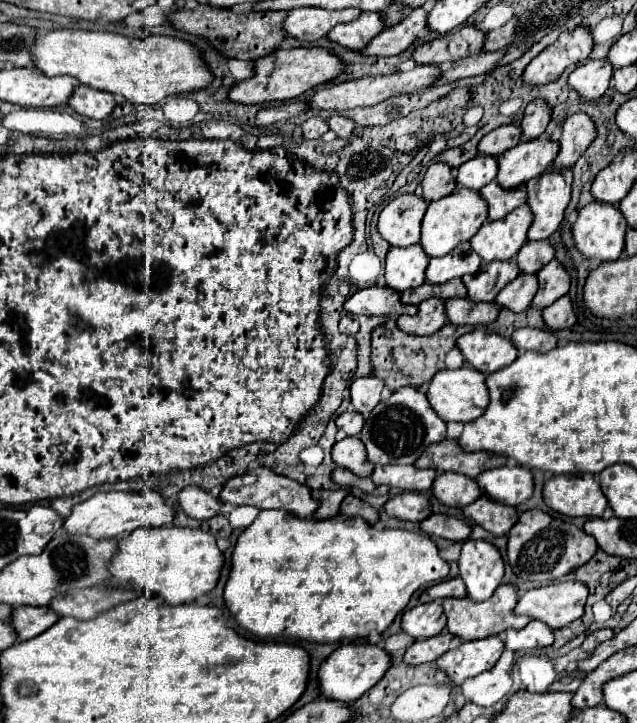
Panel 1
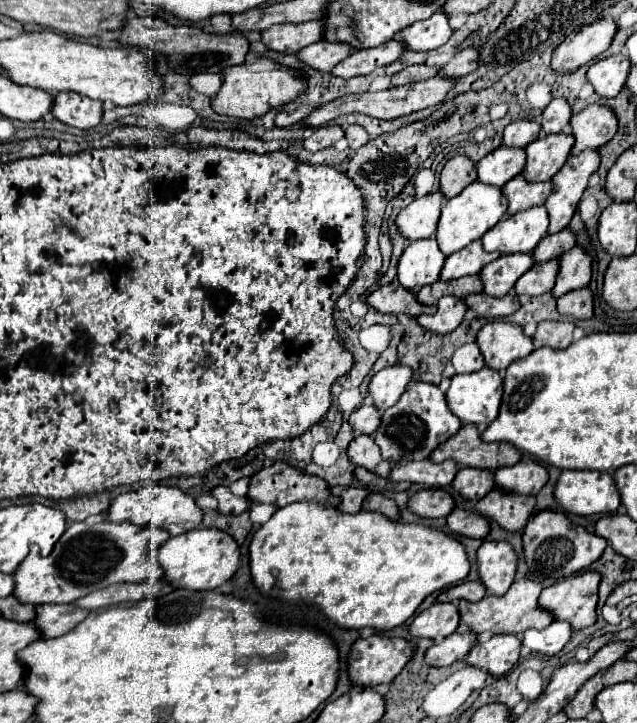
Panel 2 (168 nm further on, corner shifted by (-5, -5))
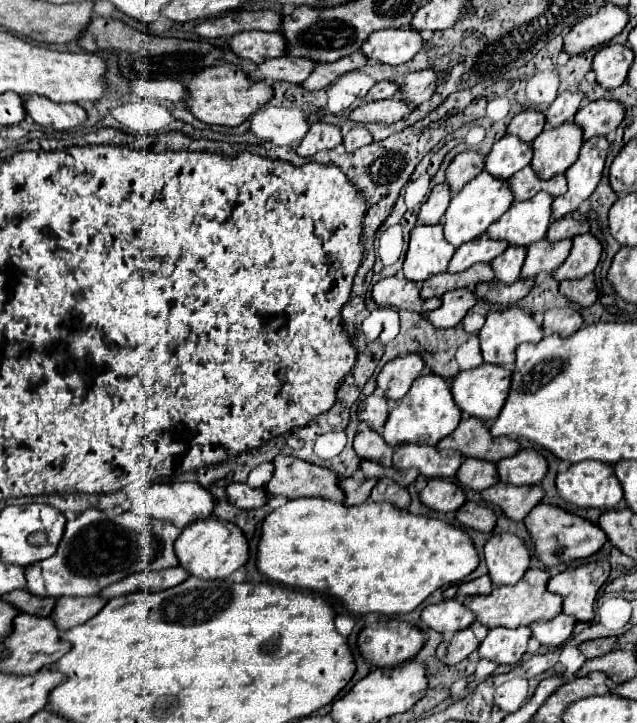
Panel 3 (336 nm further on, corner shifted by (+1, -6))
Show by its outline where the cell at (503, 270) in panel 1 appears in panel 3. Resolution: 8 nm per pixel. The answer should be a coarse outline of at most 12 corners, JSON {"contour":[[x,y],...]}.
{"contour":[[509,246],[491,262],[505,284],[521,274],[525,246]]}

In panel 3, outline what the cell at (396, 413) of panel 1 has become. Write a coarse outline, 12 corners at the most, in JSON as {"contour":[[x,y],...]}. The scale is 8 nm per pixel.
{"contour":[[427,372],[395,402],[387,444],[435,446],[457,428],[451,382]]}

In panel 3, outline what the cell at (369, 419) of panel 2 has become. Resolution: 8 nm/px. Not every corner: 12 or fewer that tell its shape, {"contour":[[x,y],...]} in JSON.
{"contour":[[371,394],[359,406],[359,418],[377,432],[389,416],[389,400]]}

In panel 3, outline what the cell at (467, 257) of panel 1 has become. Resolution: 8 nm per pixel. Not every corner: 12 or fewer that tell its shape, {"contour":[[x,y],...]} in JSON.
{"contour":[[489,234],[459,246],[447,272],[491,262],[509,244]]}

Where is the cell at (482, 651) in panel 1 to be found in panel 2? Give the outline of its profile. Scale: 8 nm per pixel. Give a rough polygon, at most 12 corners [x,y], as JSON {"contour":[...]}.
{"contour":[[515,635],[477,643],[465,663],[493,677],[507,675],[519,659]]}

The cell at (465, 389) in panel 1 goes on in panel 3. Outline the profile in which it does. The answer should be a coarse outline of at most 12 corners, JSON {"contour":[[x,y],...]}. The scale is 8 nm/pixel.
{"contour":[[481,364],[451,384],[465,416],[491,420],[507,400],[513,366]]}

